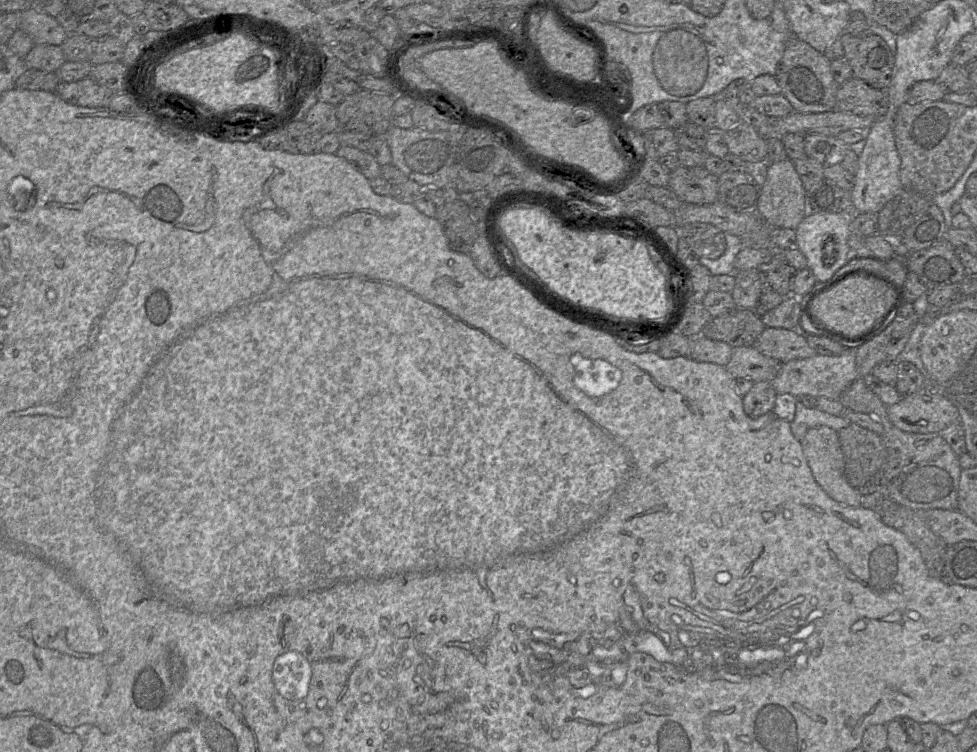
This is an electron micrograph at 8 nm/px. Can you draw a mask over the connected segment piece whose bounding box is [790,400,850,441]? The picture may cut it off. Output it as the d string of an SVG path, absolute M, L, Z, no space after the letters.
M797 400L795 415L790 424L794 437L801 441L806 432L818 426L827 426L835 431L847 427L850 422L843 416L834 416L824 411L809 408Z

